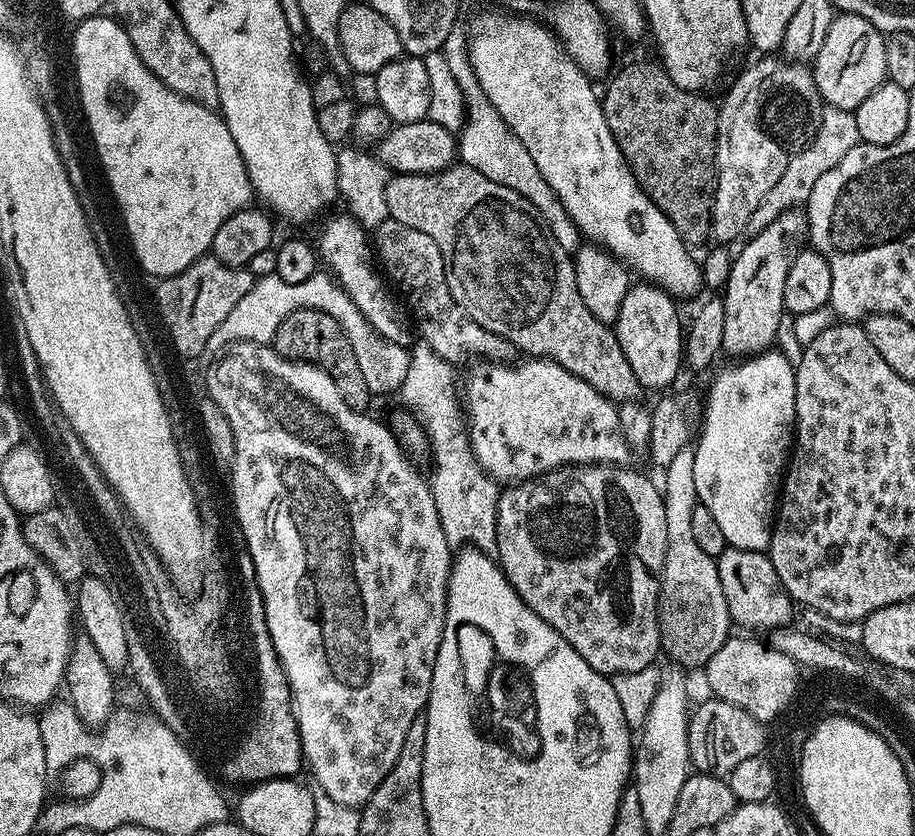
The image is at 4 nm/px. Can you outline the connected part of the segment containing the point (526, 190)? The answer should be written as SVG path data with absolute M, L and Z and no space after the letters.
M461 14L455 20L449 37L446 38L441 48L449 69L460 87L462 101L466 108L465 123L458 136L459 159L461 163L470 165L472 169L478 170L490 181L509 186L515 193L522 194L527 201L537 206L538 212L542 214L559 244L569 252L574 252L582 242L576 224L569 218L567 210L562 206L561 199L554 194L554 190L546 182L542 172L538 170L538 166L535 165L534 158L531 157L526 146L522 146L522 142L519 142L517 136L506 126L505 120L501 118L493 103L487 98L481 83L478 82L477 75L474 74L473 64L469 58L469 26L469 19Z

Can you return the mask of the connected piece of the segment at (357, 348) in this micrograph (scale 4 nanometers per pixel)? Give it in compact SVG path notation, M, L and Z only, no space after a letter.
M318 270L306 282L291 284L282 282L276 275L262 276L245 297L241 298L238 306L226 314L226 322L210 334L210 342L206 342L206 353L212 358L219 357L229 346L238 344L241 340L251 340L253 344L271 345L278 334L278 326L286 322L294 310L313 308L330 314L342 326L346 338L350 338L350 346L354 346L354 358L358 358L358 367L366 377L366 386L371 390L373 397L388 396L399 393L404 379L413 371L412 360L408 348L398 346L386 338L382 338L372 327L370 322L354 306L350 297L345 296L344 289L339 287L327 271Z

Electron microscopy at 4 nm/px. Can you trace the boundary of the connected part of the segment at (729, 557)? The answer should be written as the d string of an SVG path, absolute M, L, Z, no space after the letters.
M726 547L720 556L715 557L718 578L721 579L722 591L729 606L730 620L742 630L757 628L760 634L768 634L774 628L787 628L793 623L792 608L794 601L788 595L774 570L774 562L767 551L738 550Z

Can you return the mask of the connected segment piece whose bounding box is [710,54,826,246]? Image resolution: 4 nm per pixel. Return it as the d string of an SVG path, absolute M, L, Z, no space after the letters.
M772 54L756 58L760 60L754 61L729 86L724 101L719 101L718 104L716 188L712 191L710 236L720 246L731 245L731 240L738 239L737 241L739 241L747 233L750 214L754 214L754 210L758 210L762 198L766 198L769 190L778 186L778 178L782 178L782 174L785 172L786 166L790 166L793 156L797 152L805 151L811 144L826 107L812 77L811 67L800 62L775 60L776 58Z

